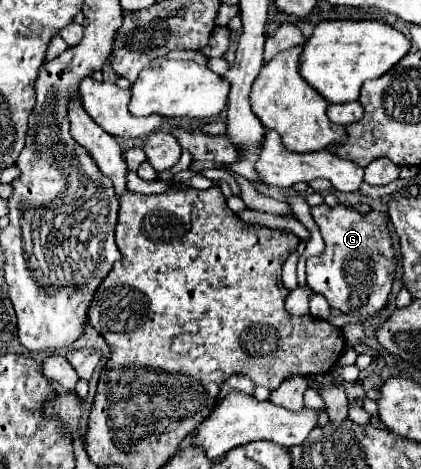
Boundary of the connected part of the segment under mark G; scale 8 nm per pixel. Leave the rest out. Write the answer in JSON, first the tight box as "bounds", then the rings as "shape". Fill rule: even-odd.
{"bounds":[307,205,397,315],"shape":[[[317,205],[311,209],[311,215],[315,223],[321,229],[321,235],[325,239],[325,251],[315,257],[317,261],[307,259],[307,287],[319,295],[323,295],[333,309],[339,309],[341,313],[353,313],[353,315],[375,315],[379,309],[387,305],[391,285],[395,281],[395,269],[397,269],[397,257],[395,257],[395,247],[391,239],[391,229],[389,229],[389,217],[385,211],[369,211],[367,215],[357,213],[351,207],[345,205]]]}

